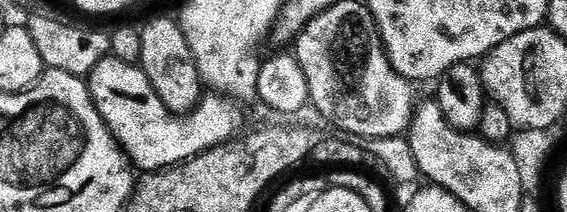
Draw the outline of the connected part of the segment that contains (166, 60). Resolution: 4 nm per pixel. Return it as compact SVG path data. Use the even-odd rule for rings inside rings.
M160 16L142 28L139 35L141 56L138 66L146 74L146 78L150 78L150 86L154 86L158 98L162 98L164 105L173 114L191 112L202 100L202 81L179 23L173 17L171 20L168 16Z

